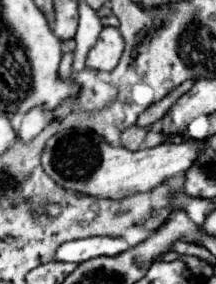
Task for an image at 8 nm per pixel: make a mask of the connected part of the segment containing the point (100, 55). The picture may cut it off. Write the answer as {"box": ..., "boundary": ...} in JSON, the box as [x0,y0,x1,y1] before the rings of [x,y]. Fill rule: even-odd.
{"box":[87,26,125,72],"boundary":[[[105,26],[103,34],[99,34],[99,42],[95,42],[95,46],[87,54],[87,68],[111,72],[123,54],[123,46],[125,42],[119,30],[113,26]]]}

